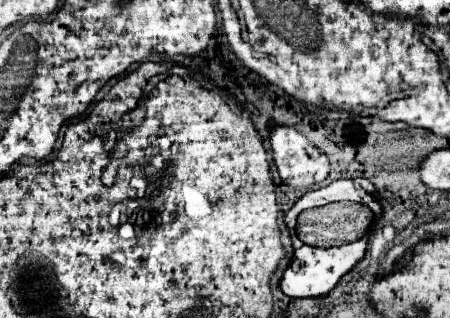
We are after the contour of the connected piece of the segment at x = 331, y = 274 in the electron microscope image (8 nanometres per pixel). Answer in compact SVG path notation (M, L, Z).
M366 239L348 243L346 247L332 247L332 249L316 249L316 247L298 247L294 251L294 259L282 275L280 289L288 297L324 297L328 295L342 275L346 275L358 261L364 259L366 253Z

